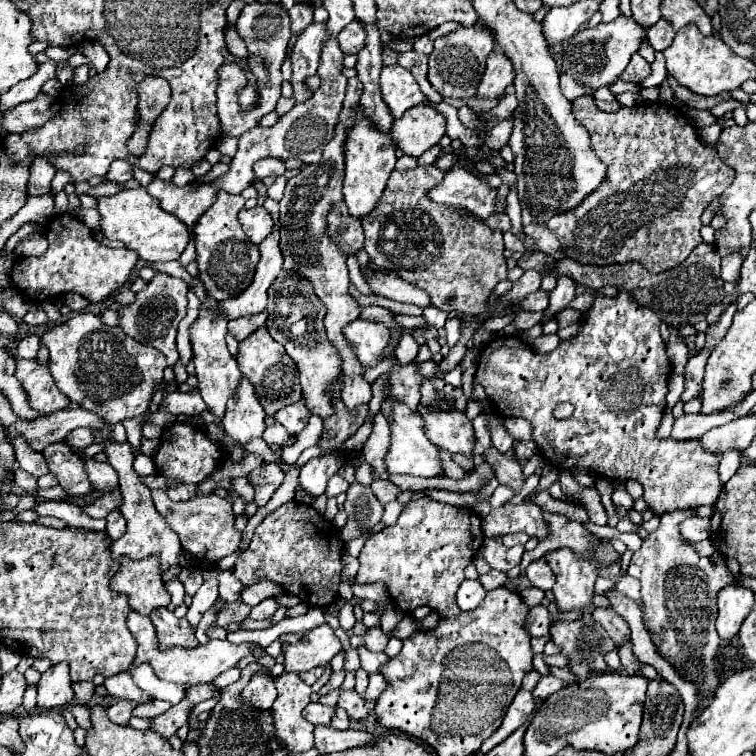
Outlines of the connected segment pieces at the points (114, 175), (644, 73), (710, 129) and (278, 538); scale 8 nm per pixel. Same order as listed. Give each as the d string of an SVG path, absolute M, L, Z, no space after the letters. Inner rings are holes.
M113 161L109 167L109 173L105 175L109 181L117 181L117 183L125 183L129 179L133 179L133 167L127 161Z
M635 53L627 65L627 69L621 73L623 81L633 81L633 83L641 83L645 77L649 77L651 73L651 65L639 55Z
M713 124L707 127L703 127L700 130L700 135L703 141L709 145L715 145L722 132L722 126L719 124Z
M289 501L269 513L255 529L249 547L239 555L233 575L247 587L257 577L271 579L311 607L327 607L339 597L343 541L331 521L311 505Z

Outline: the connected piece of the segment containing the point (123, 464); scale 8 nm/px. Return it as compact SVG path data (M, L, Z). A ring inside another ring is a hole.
M95 429L93 431L95 435L95 443L101 443L105 449L103 453L107 455L107 463L119 473L119 489L121 489L121 495L123 495L123 503L119 507L119 511L123 513L123 517L127 519L127 533L113 541L111 545L111 553L113 553L113 559L123 559L123 557L129 557L129 559L143 559L143 557L149 557L153 553L159 553L159 561L161 561L161 569L167 571L171 565L177 563L177 553L181 549L181 543L179 543L179 537L177 533L173 533L165 521L165 517L161 517L153 505L153 499L151 499L151 489L141 481L141 475L133 469L133 447L129 443L117 443L113 441L111 437L111 429Z

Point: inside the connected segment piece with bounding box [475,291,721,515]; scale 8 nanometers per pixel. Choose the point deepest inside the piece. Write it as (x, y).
(614, 373)

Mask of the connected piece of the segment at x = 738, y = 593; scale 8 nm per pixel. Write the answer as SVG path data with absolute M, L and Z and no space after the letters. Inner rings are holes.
M727 585L717 593L717 633L721 639L731 641L753 607L753 591L741 585Z

